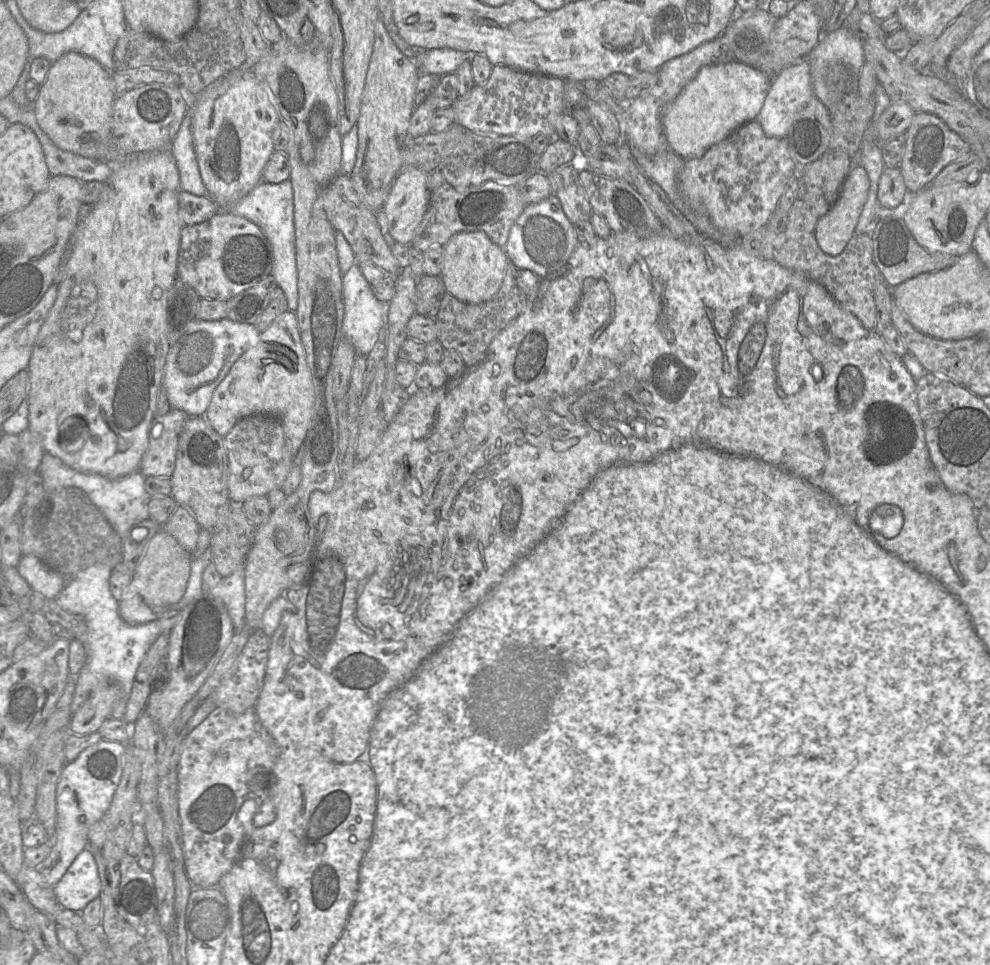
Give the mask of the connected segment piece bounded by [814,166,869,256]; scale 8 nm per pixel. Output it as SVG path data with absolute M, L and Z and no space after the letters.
M862 166L853 167L843 182L837 201L815 227L816 241L824 253L837 256L844 250L855 233L868 191L866 170Z

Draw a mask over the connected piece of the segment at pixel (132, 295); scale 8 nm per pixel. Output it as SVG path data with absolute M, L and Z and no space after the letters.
M165 148L156 152L140 153L134 156L130 156L123 163L113 166L113 172L109 179L105 182L105 188L99 202L89 213L89 215L84 219L83 223L77 224L76 229L67 245L68 250L71 244L71 255L67 264L67 274L64 280L58 285L56 301L36 337L33 352L27 368L29 374L29 389L27 401L29 403L29 428L40 437L44 450L47 453L50 453L51 455L59 458L64 464L74 470L84 473L98 474L109 479L118 479L140 470L143 456L148 448L150 426L155 417L157 397L160 389L162 388L164 366L166 364L166 357L170 349L170 344L168 340L167 306L169 292L173 287L175 279L177 278L177 259L180 245L180 234L184 226L178 215L178 193L180 191L181 189L179 172L169 148Z

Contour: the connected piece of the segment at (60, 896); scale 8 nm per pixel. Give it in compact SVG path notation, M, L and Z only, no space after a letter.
M90 848L83 849L59 882L53 892L61 907L81 912L86 905L100 896L101 881L97 864Z

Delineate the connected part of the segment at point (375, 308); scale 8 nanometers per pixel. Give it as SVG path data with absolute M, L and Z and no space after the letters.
M335 231L335 244L336 244L337 258L339 262L340 271L343 275L342 291L344 301L344 318L342 322L342 332L344 338L346 338L355 348L357 355L363 355L367 357L367 355L372 350L373 346L378 341L378 339L385 338L385 345L386 345L387 304L379 302L373 295L371 285L367 282L361 270L359 269L358 265L356 264L357 259L353 250L351 249L344 235L339 231Z

